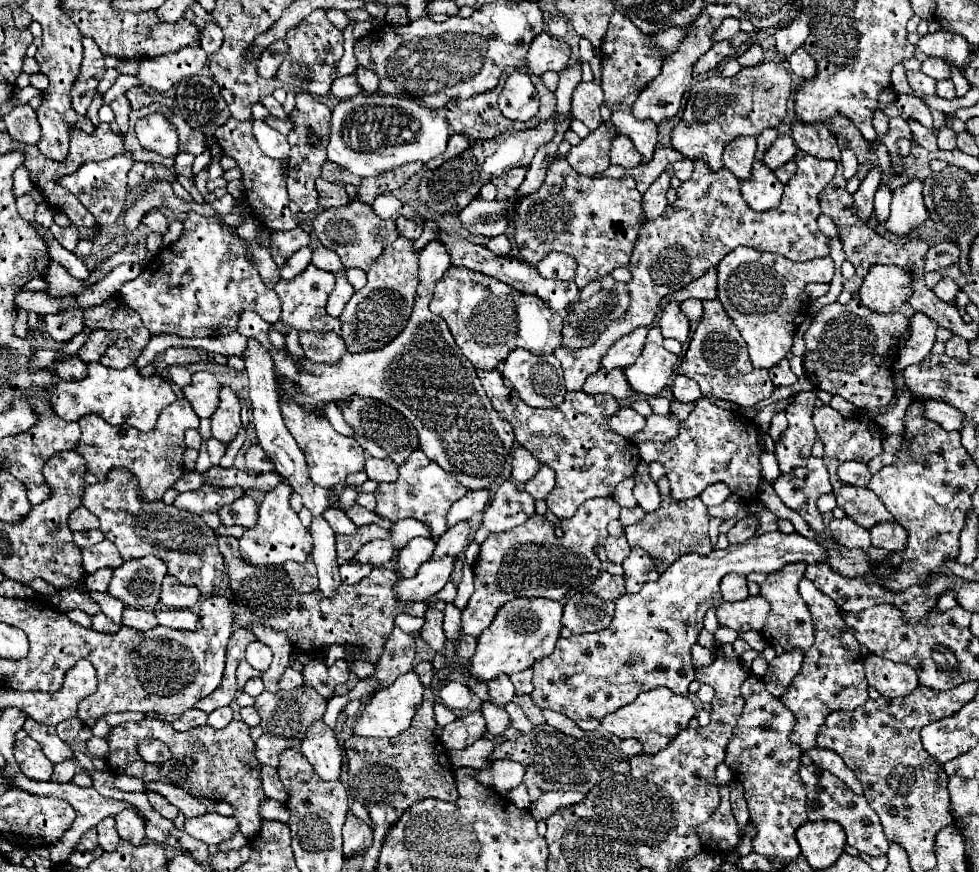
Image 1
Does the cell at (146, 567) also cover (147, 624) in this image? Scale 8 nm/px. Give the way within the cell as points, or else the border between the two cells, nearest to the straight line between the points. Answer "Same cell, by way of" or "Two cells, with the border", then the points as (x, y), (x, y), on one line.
Two cells, with the border (126, 607), (154, 611)

